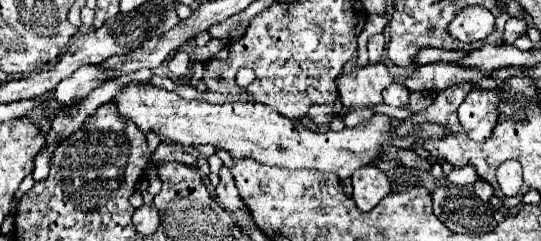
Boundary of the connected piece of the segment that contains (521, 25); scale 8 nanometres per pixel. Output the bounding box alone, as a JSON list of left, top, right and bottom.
[503,19,525,43]

